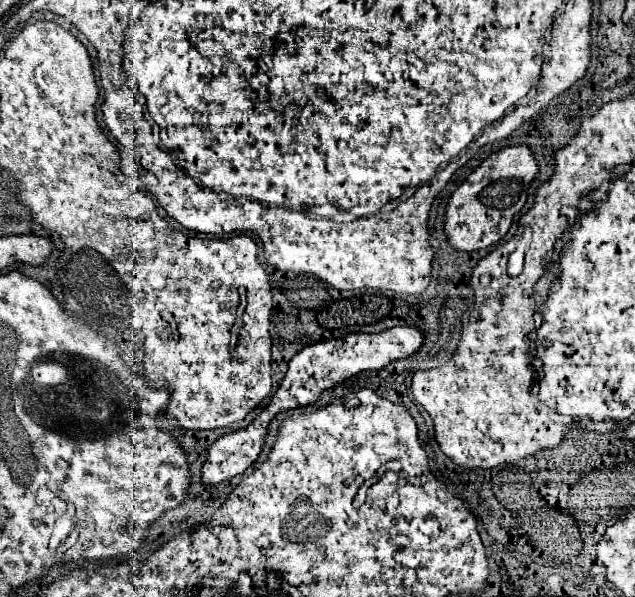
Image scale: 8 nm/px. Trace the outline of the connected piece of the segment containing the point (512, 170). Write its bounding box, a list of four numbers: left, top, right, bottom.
[444,145,538,251]

